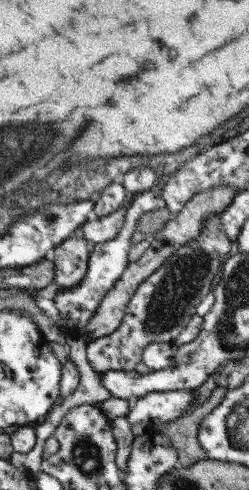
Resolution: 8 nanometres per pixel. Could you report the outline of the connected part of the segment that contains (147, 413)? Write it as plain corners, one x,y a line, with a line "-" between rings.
194,389
153,392
134,401
126,414
131,425
138,423
164,424
178,419
182,412
192,404

